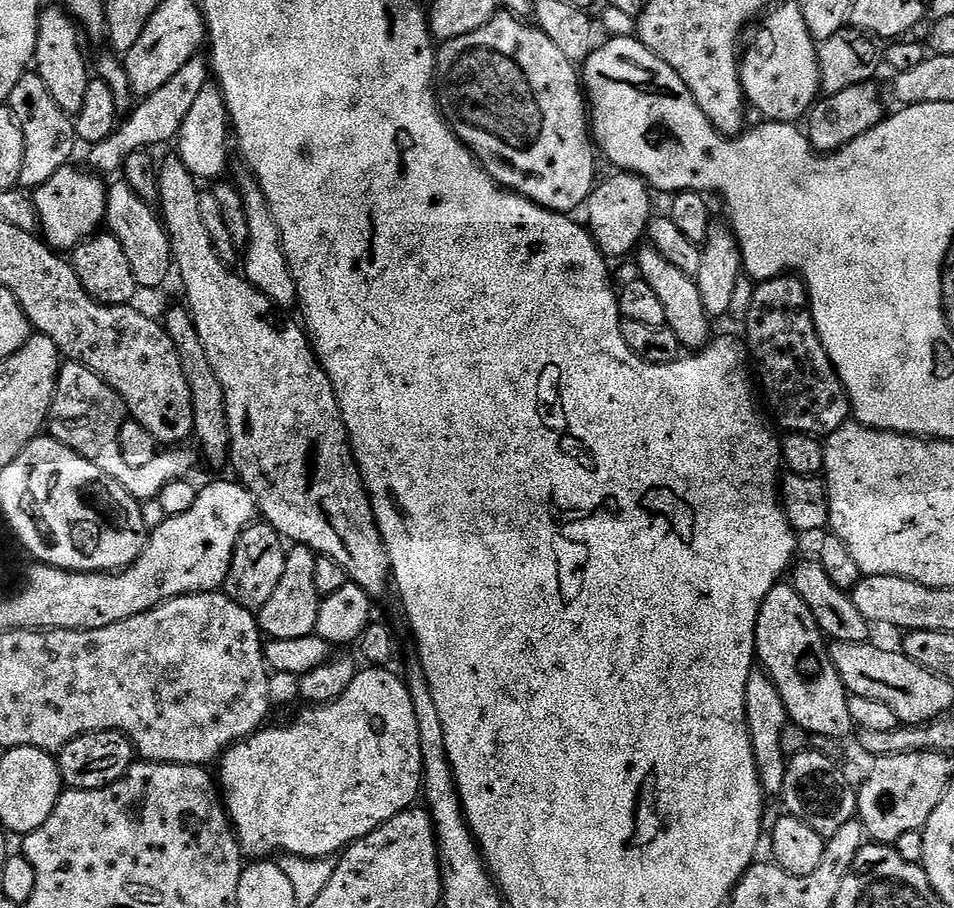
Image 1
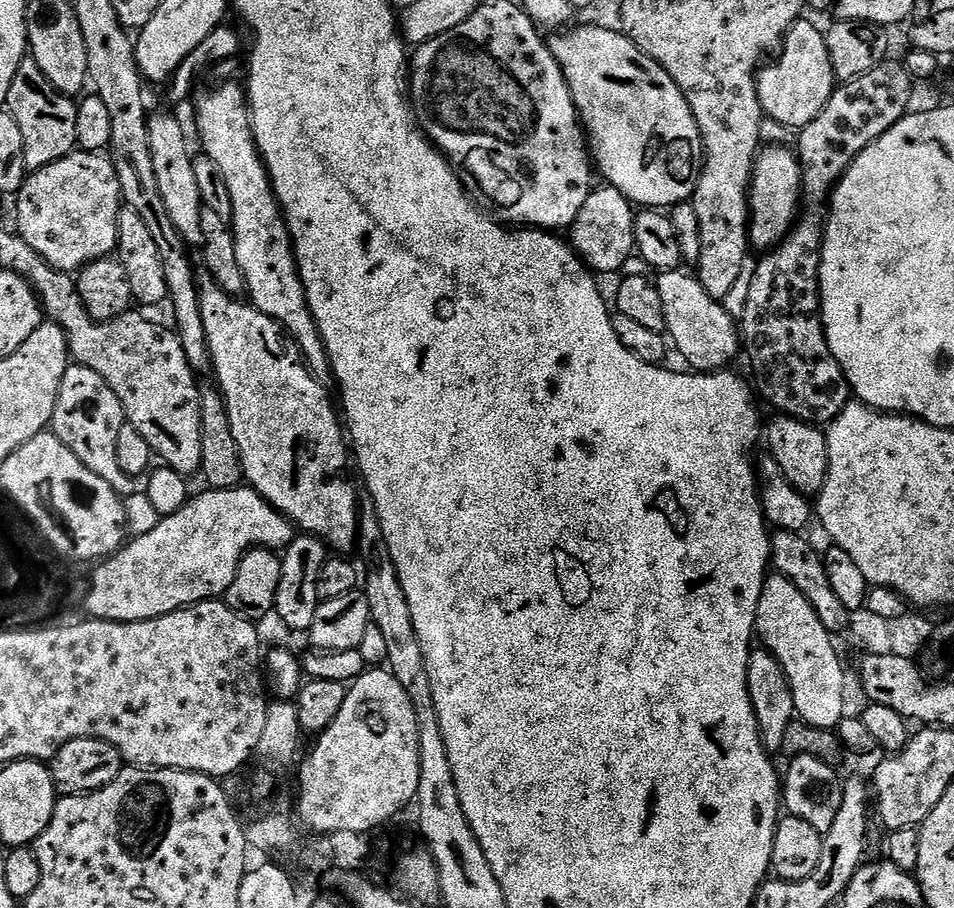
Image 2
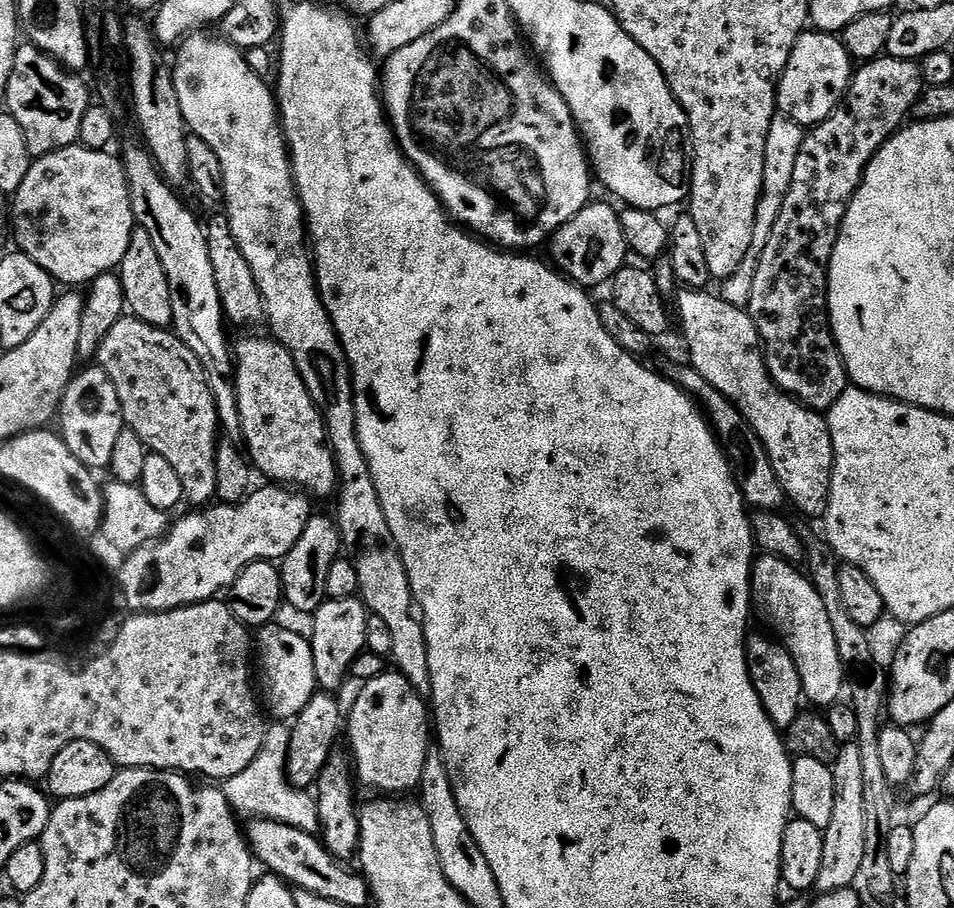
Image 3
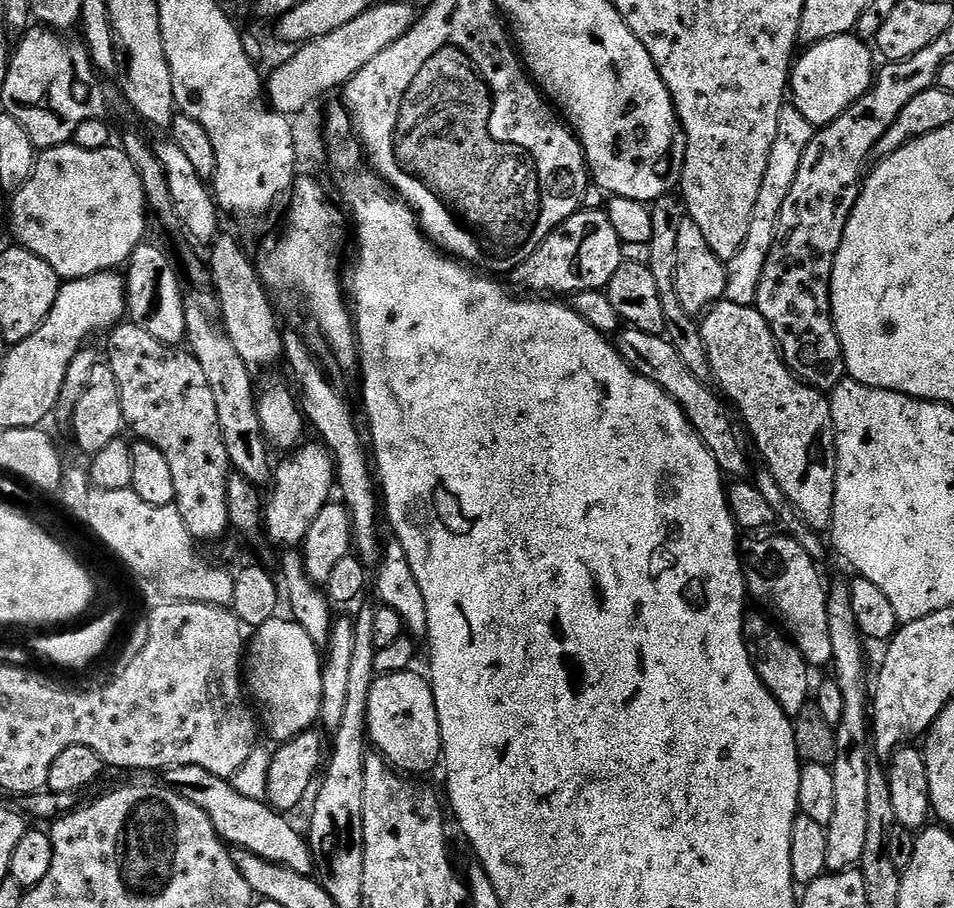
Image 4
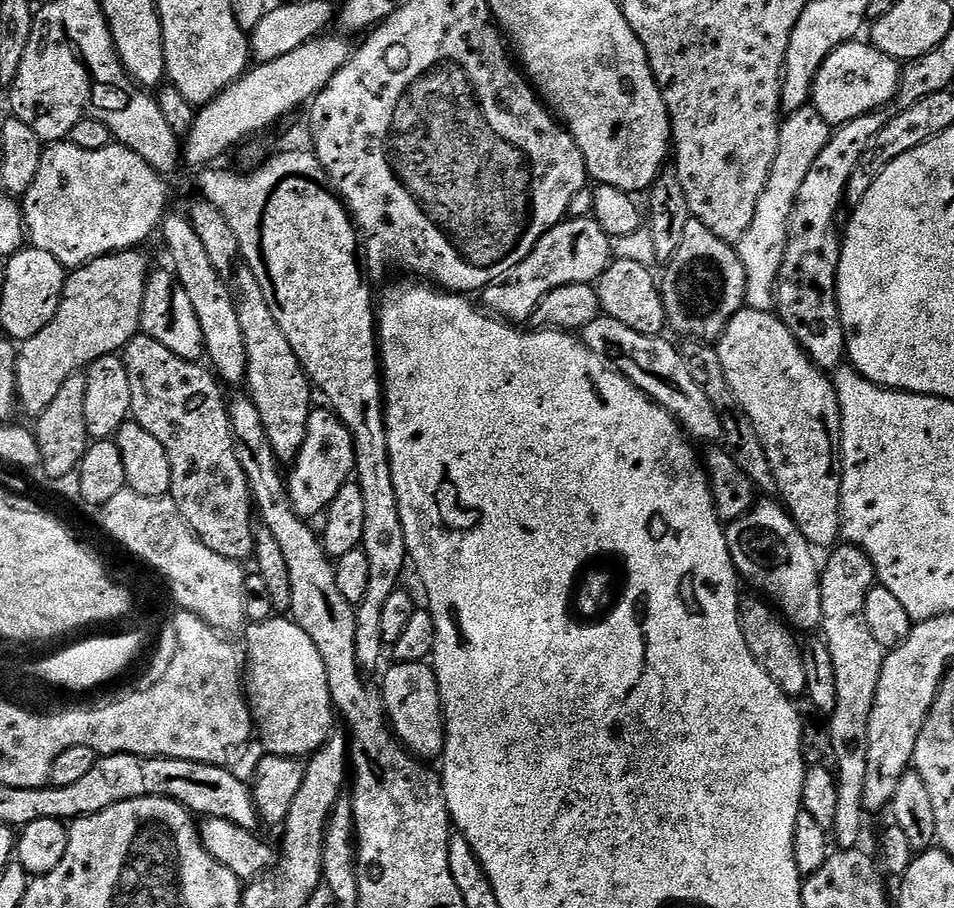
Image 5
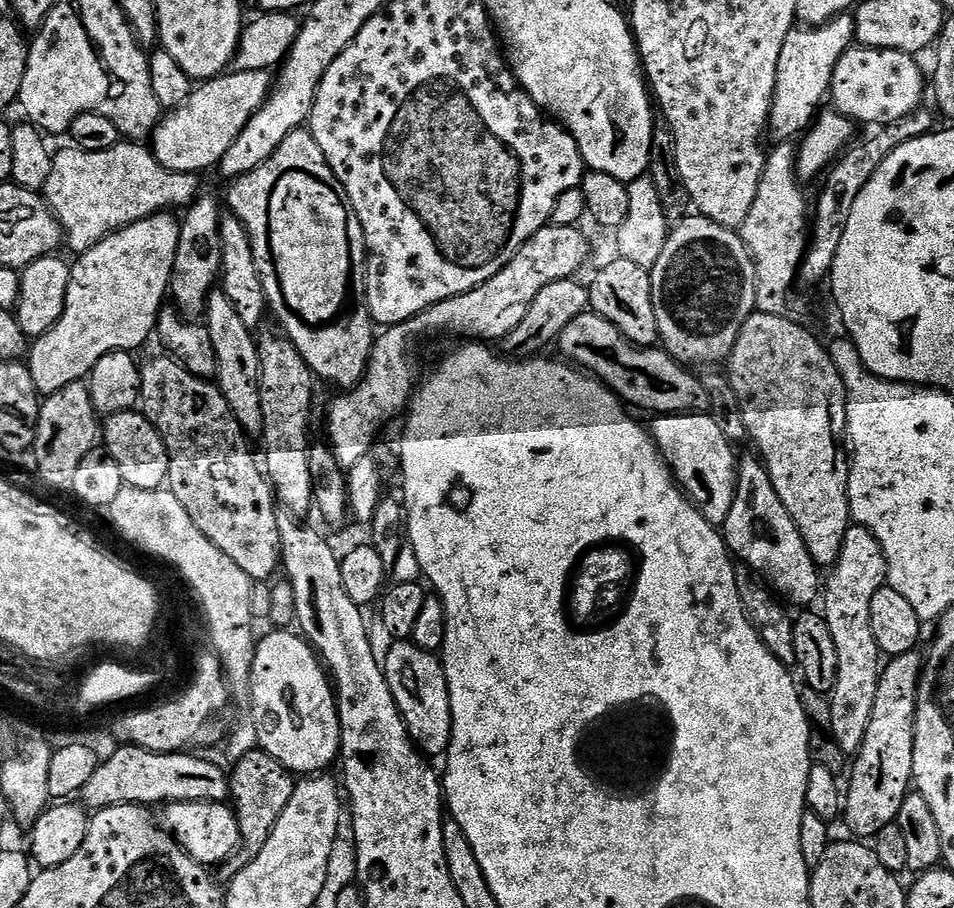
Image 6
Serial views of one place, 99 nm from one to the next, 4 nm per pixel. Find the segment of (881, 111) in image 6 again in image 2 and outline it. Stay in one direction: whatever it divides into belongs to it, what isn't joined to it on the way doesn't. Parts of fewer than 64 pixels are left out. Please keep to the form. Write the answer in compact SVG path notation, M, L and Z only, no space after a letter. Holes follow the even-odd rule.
M808 18L797 20L782 41L775 57L776 64L761 67L756 78L760 105L767 119L778 122L790 130L805 128L830 102L838 87L834 66L830 66L830 50L826 50L826 38L821 29L816 29Z

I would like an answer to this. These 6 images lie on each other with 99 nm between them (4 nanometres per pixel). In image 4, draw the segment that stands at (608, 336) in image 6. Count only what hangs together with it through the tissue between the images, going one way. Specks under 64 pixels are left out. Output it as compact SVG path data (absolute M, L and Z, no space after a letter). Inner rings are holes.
M625 327L615 333L614 347L637 374L650 378L650 382L657 384L688 415L690 426L714 454L714 462L718 462L720 471L725 477L747 477L744 475L748 472L748 460L744 457L744 448L740 445L739 438L736 437L736 428L728 417L729 405L720 404L721 397L715 391L712 393L713 389L709 385L694 378L690 370L686 370L686 362L678 358L678 350L674 350L674 346L670 346L670 342L665 340L663 335L655 336L637 328Z

